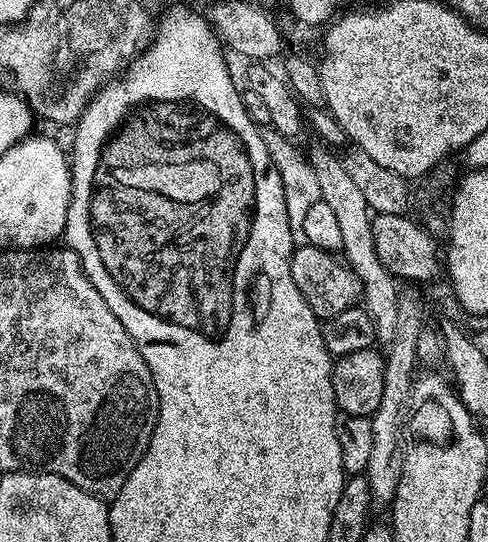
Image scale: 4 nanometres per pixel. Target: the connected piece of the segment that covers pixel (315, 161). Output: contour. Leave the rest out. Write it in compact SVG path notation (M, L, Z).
M317 144L310 154L308 161L317 175L320 199L326 202L327 206L337 217L340 224L343 246L341 253L343 259L351 266L361 285L362 306L374 318L376 327L376 338L380 342L389 342L395 336L398 321L398 302L400 301L400 290L395 277L392 277L382 266L378 258L377 250L374 247L372 211L366 202L366 196L354 183L354 178L346 173L343 159L332 153L325 145Z

